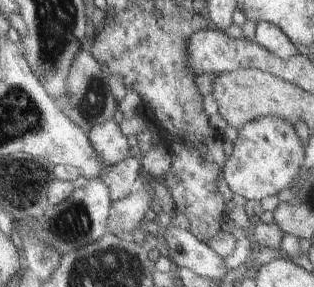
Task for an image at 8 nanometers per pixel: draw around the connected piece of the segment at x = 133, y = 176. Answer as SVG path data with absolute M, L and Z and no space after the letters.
M127 156L121 163L108 165L98 177L108 188L111 202L124 200L141 172L141 157Z

